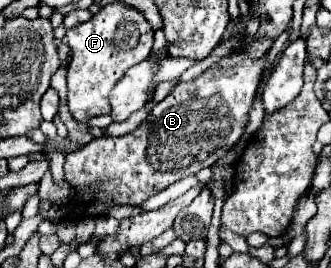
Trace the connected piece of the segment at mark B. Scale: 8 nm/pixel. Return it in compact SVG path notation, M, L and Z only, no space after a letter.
M246 52L228 54L218 64L202 72L196 80L178 84L160 104L152 108L148 118L134 132L124 134L124 136L100 136L100 138L94 138L90 144L78 148L76 152L66 154L66 164L64 164L66 180L76 190L82 190L90 186L92 182L100 180L100 190L90 200L100 200L106 206L114 206L114 204L136 206L144 202L146 198L150 198L152 194L162 192L170 184L190 174L196 174L202 168L216 164L228 150L234 148L234 144L244 134L248 112L252 108L266 60L268 60L268 54L260 58L252 58Z

